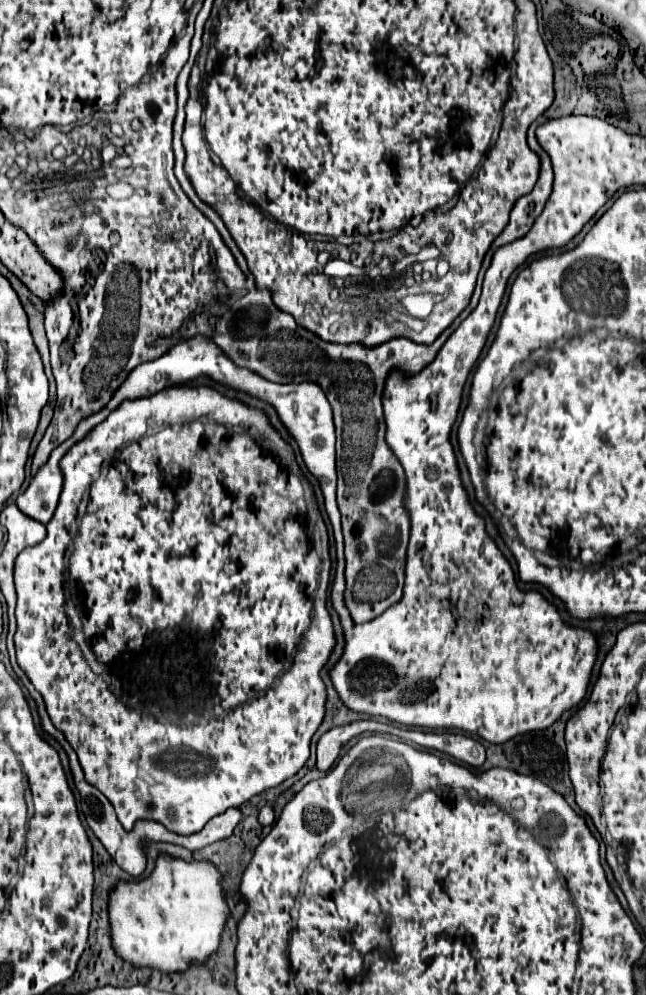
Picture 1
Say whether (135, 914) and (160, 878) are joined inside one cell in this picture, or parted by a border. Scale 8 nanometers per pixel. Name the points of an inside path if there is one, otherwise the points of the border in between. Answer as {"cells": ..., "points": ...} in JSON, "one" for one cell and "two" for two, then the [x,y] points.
{"cells":"one","points":[[150,898]]}

